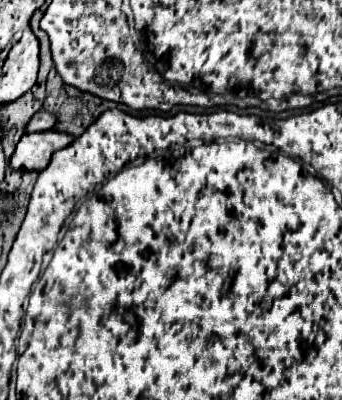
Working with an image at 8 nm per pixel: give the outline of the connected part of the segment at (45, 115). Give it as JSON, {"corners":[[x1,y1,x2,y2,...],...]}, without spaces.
{"corners":[[39,110,31,116,31,120,25,126,25,132,43,132,43,130,51,130,55,124,55,116,47,110]]}

